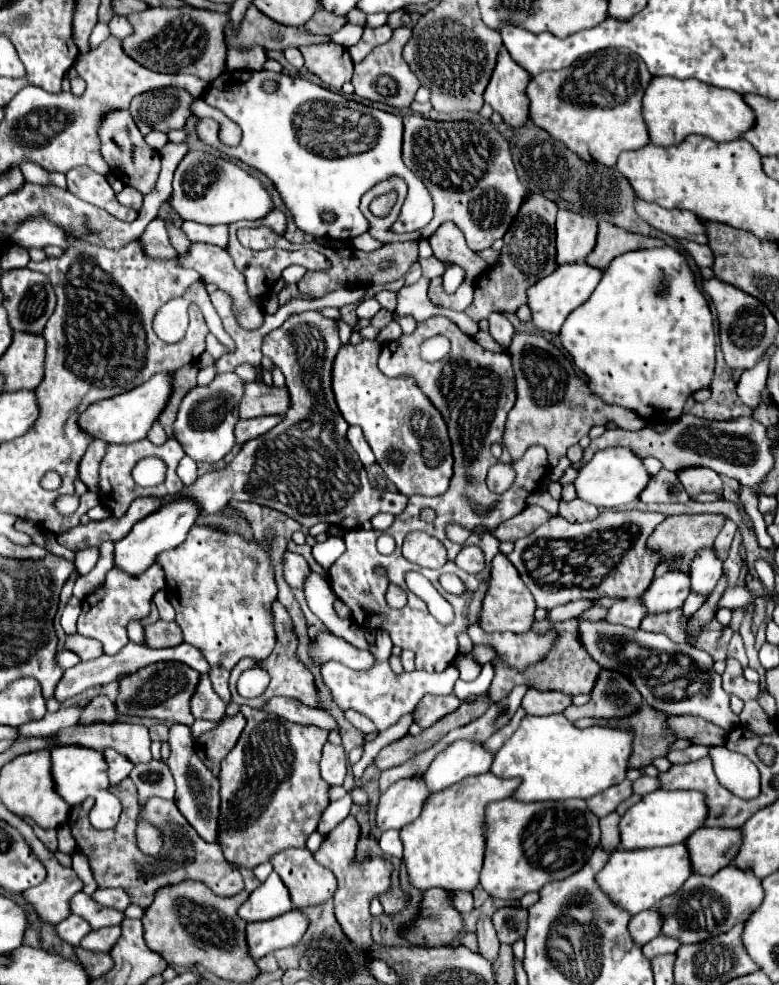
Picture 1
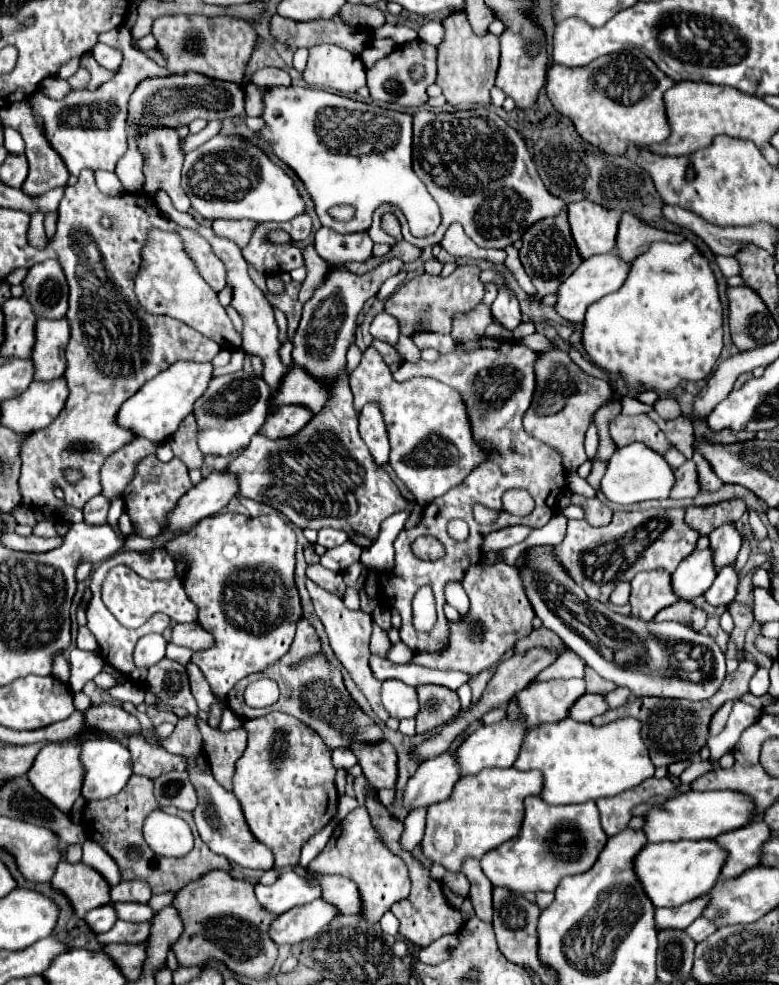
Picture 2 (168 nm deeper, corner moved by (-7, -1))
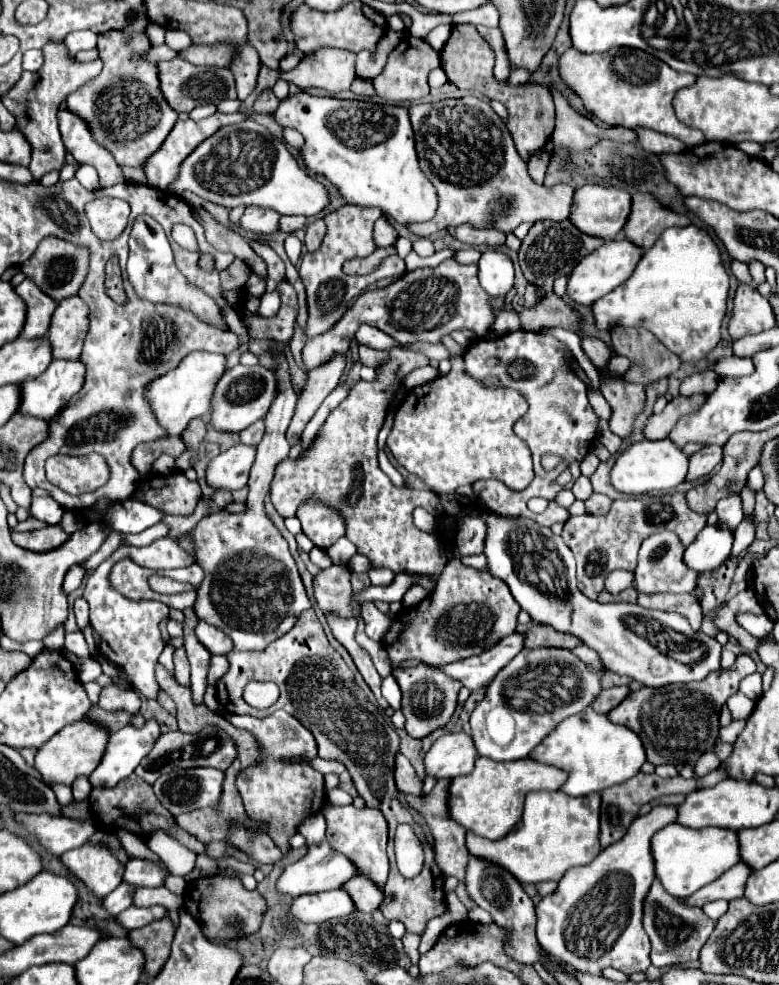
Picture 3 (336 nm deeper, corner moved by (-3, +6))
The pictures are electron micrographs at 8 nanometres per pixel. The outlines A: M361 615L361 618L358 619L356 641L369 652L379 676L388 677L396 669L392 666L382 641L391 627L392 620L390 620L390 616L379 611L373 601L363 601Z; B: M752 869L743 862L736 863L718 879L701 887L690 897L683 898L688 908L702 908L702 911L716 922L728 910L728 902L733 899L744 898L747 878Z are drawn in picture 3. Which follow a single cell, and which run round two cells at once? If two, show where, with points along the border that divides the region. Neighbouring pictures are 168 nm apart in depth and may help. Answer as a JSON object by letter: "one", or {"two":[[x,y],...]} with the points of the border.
{"A":{"two":[[361,618],[364,632],[371,639],[381,642]]},"B":{"two":[[728,901],[716,899],[705,903],[701,907]]}}

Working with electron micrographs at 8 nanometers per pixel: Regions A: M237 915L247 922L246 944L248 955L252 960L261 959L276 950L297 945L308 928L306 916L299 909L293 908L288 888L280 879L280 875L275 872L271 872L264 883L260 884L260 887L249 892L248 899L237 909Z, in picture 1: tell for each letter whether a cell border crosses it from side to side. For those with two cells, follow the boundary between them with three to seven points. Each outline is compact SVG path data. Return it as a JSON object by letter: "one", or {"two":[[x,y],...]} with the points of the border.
{"A":{"two":[[293,909],[265,920],[247,922]]}}

